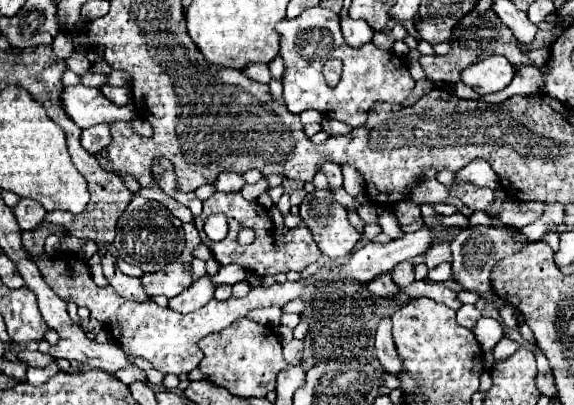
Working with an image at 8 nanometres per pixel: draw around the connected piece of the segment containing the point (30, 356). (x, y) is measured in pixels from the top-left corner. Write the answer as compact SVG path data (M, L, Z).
M22 350L22 352L18 352L18 358L20 358L22 362L26 362L28 366L38 366L38 368L48 366L50 362L54 362L52 356L40 354L38 350Z

